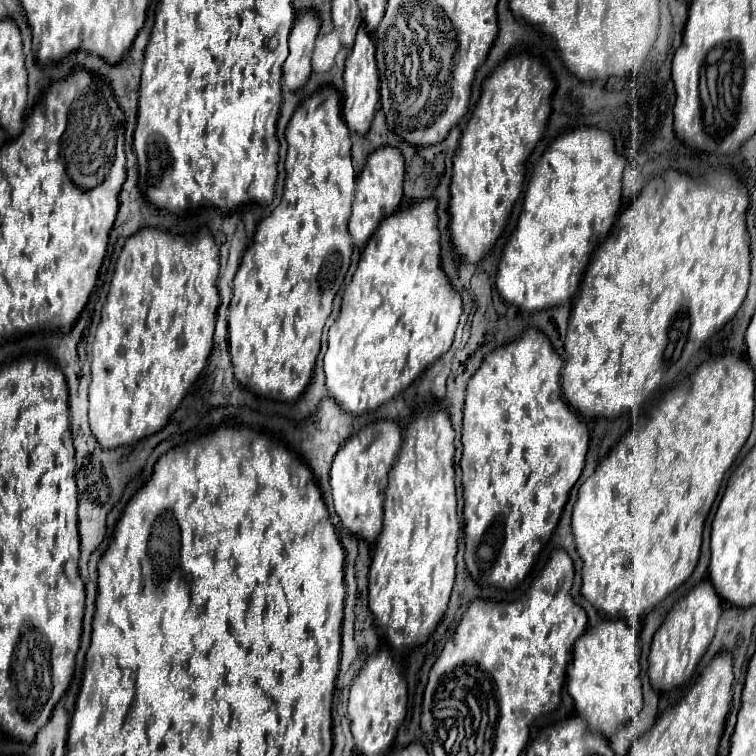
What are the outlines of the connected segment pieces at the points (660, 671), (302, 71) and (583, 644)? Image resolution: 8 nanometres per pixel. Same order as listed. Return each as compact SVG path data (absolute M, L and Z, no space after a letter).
M703 580L689 590L665 616L663 624L653 636L651 654L649 654L649 680L655 690L673 690L689 680L689 674L695 670L697 662L705 654L711 638L715 634L717 620L721 616L721 598L717 596L713 584Z
M315 10L303 12L295 18L291 36L289 36L289 56L283 64L283 84L291 90L305 86L311 74L311 54L319 34L321 22Z
M605 620L589 628L573 644L571 654L573 658L567 666L567 692L575 702L577 714L587 720L593 732L611 736L621 724L629 722L643 704L637 638L623 620Z

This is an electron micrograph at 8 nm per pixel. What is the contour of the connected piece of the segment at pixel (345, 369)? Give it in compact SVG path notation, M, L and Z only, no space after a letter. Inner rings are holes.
M427 198L409 202L407 208L399 208L387 216L361 252L357 272L343 292L339 318L329 328L325 376L331 396L349 414L365 414L395 398L453 344L453 334L463 314L463 302L447 276L443 276L437 206L439 202L435 198Z

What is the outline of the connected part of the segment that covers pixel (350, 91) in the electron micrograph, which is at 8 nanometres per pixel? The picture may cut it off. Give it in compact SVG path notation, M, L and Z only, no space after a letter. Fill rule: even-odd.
M359 26L359 32L355 36L355 44L347 56L345 72L343 72L343 116L347 126L357 132L365 134L371 126L375 106L379 102L379 74L377 74L377 62L375 62L375 44L371 40L371 34L365 30L365 26Z

